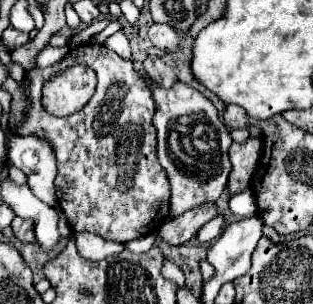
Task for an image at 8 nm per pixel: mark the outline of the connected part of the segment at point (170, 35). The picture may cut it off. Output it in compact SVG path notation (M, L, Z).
M153 24L149 28L149 40L153 42L153 46L157 46L161 50L169 50L171 54L175 54L181 46L179 34L167 24Z

